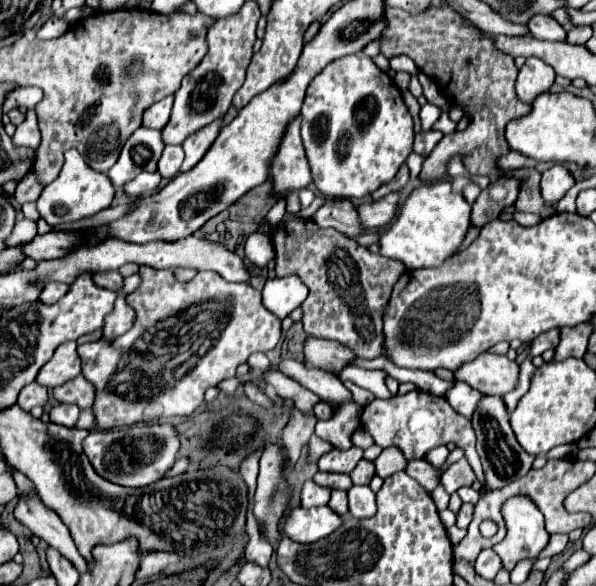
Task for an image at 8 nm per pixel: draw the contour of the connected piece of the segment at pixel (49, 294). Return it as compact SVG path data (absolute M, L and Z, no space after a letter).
M49 282L49 284L43 288L39 300L45 302L45 304L53 304L53 302L57 302L61 296L65 296L67 290L69 290L67 284L61 284L61 282Z

